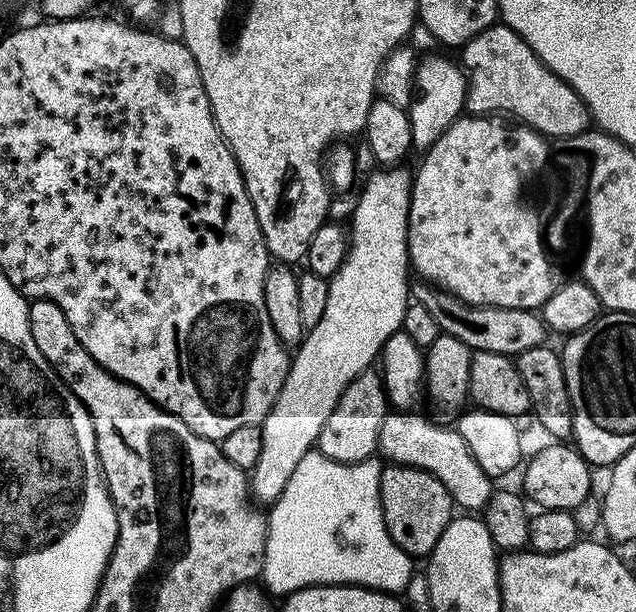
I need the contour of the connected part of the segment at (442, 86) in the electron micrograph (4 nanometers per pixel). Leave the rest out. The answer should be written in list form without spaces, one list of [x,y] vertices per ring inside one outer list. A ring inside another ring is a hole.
[[[428,56],[416,65],[416,83],[412,105],[408,107],[412,147],[416,150],[427,150],[446,134],[446,130],[459,120],[466,108],[468,99],[468,78],[459,63],[447,60],[444,56]]]

